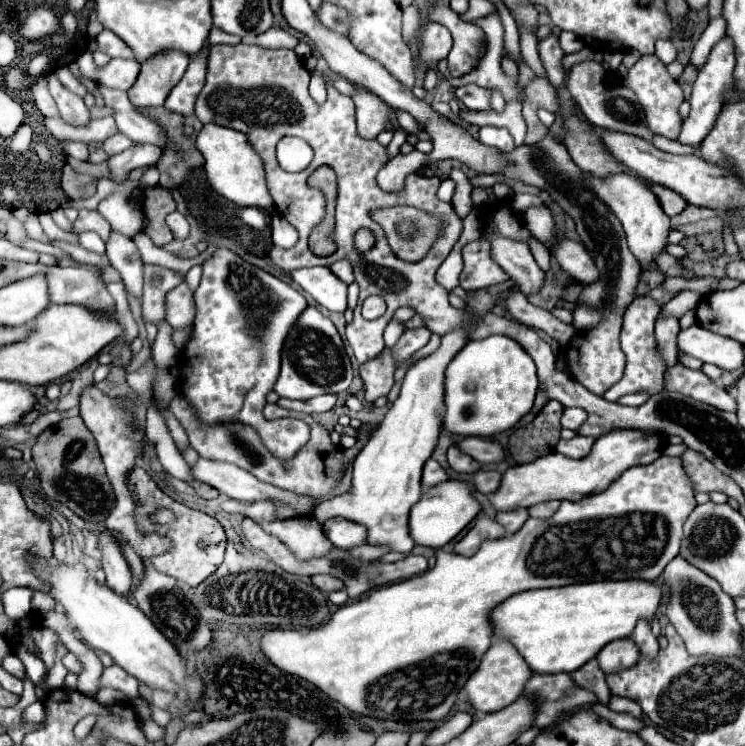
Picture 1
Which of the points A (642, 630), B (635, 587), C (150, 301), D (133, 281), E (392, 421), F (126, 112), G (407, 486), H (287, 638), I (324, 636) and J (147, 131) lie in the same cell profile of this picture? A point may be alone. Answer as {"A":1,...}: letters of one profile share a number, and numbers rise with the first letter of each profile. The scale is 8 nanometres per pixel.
{"A":1,"B":2,"C":3,"D":4,"E":5,"F":6,"G":5,"H":7,"I":7,"J":6}

